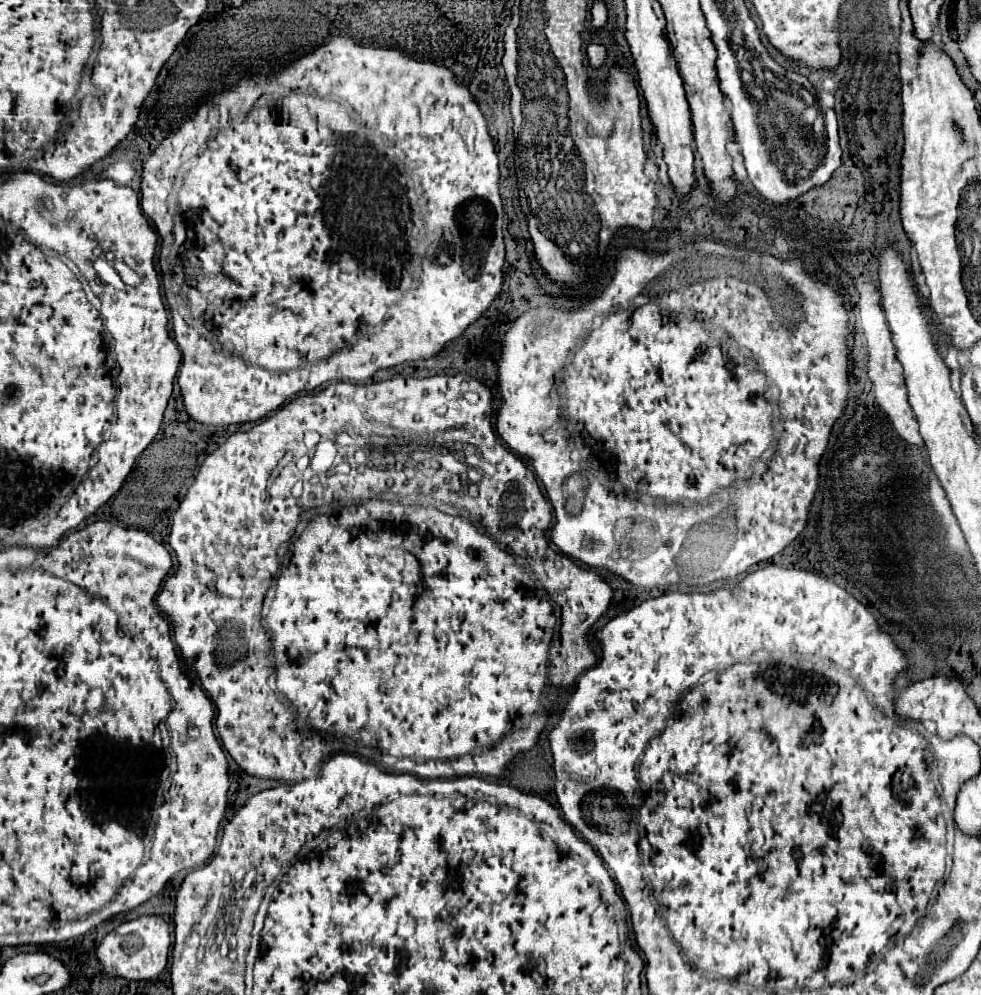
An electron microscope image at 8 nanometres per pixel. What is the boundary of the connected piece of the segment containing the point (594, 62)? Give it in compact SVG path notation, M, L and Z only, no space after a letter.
M590 43L586 47L586 55L588 55L588 63L592 69L600 69L606 63L606 47L602 43Z

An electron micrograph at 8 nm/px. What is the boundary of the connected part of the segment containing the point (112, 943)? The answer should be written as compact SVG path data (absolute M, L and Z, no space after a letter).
M146 915L132 921L122 923L118 929L110 931L98 951L96 957L100 965L106 969L106 973L126 979L152 979L160 975L168 961L168 949L170 949L170 927L160 915Z

